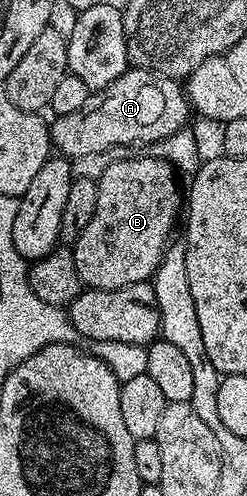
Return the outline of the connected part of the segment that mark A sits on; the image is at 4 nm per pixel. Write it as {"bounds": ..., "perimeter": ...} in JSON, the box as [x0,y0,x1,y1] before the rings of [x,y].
{"bounds":[49,68,192,160],"perimeter":[[[127,68],[112,84],[93,91],[76,112],[57,115],[49,123],[50,141],[59,155],[70,160],[104,152],[116,145],[146,148],[183,129],[189,118],[192,118],[190,101],[175,79],[163,78],[150,70]]]}

